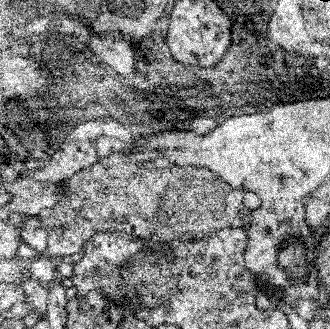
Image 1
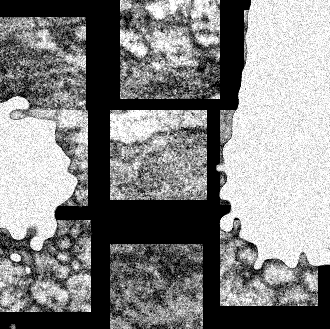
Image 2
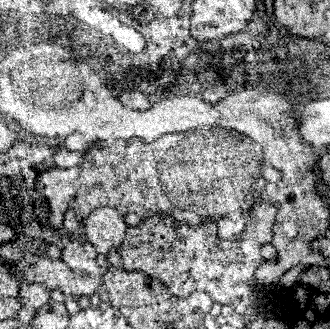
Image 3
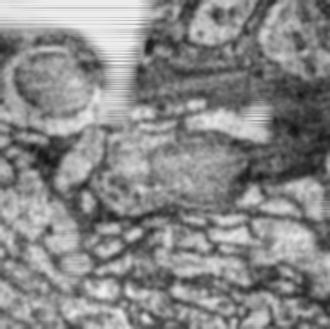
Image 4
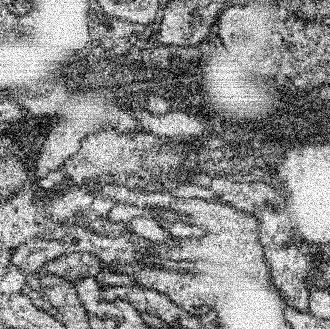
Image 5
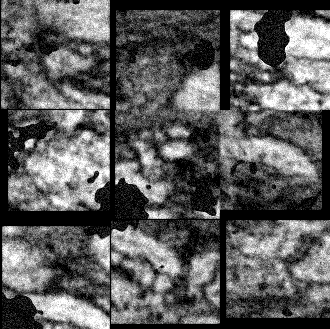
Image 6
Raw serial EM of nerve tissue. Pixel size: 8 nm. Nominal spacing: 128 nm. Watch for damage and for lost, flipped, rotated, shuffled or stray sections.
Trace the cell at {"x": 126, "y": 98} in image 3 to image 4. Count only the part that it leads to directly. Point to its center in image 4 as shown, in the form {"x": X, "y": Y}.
{"x": 136, "y": 113}

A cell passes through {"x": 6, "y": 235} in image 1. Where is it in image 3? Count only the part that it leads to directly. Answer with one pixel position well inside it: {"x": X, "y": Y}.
{"x": 56, "y": 186}

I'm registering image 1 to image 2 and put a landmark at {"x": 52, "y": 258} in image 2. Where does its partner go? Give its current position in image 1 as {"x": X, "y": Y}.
{"x": 51, "y": 285}

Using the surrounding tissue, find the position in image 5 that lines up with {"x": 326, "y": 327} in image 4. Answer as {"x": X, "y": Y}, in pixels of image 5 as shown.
{"x": 294, "y": 324}

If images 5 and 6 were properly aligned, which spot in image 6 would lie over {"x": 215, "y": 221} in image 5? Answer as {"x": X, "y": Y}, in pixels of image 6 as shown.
{"x": 25, "y": 248}

